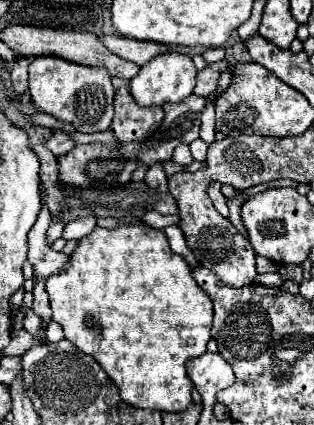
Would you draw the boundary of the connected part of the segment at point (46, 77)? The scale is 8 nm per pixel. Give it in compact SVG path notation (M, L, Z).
M34 57L30 63L30 87L32 105L52 115L58 121L70 123L80 133L108 131L112 123L114 87L106 69L84 67L60 57Z

